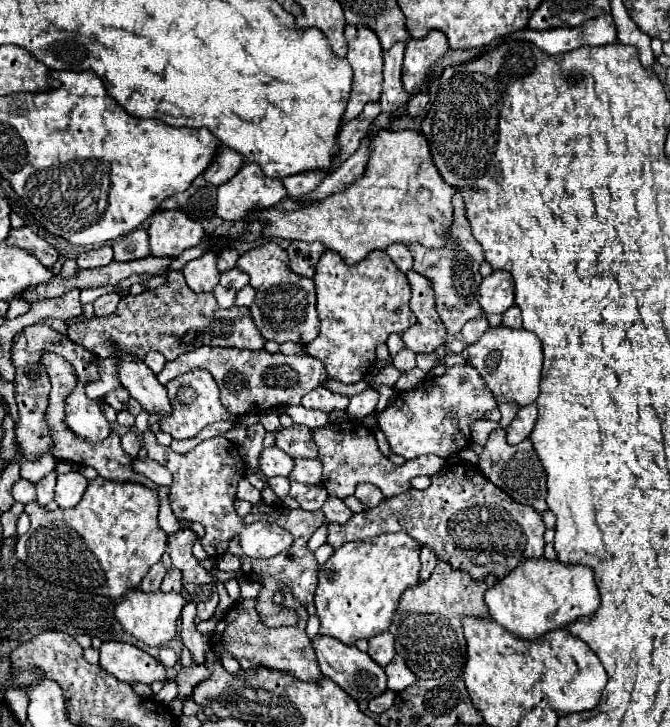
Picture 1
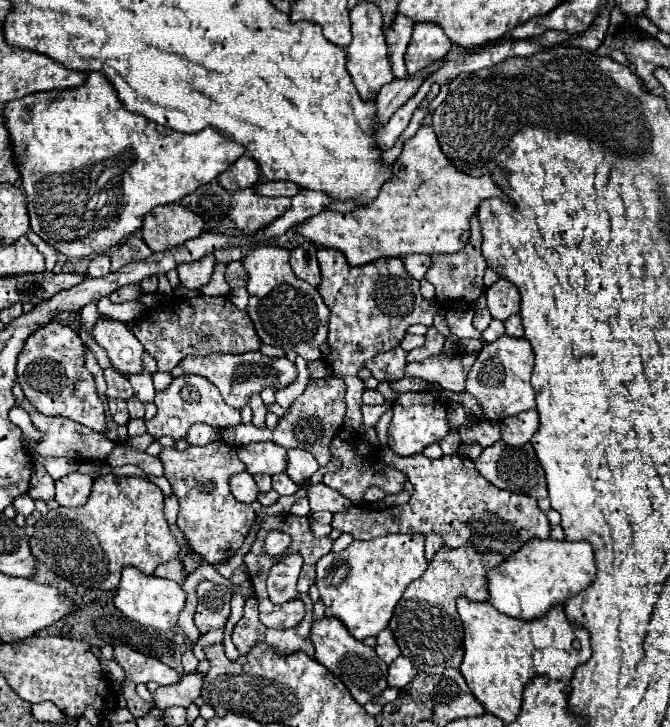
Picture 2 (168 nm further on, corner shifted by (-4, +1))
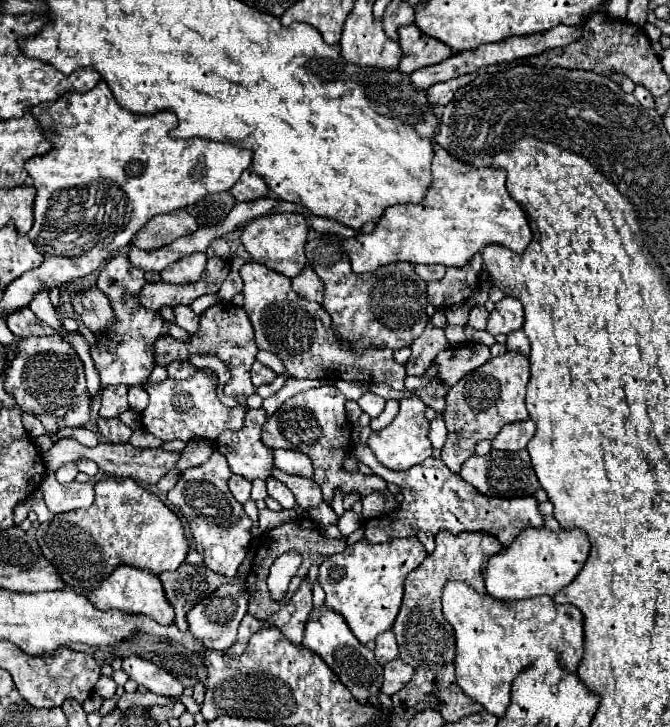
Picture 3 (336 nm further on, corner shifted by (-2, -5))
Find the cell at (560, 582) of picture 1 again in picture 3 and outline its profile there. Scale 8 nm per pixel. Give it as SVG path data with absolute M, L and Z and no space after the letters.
M525 528L513 540L509 548L489 558L485 568L485 588L487 594L501 602L517 602L545 594L543 588L565 588L575 580L587 562L591 542L583 530L559 530L551 532L547 528Z

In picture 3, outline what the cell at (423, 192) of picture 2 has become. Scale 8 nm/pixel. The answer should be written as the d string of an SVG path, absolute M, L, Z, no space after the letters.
M433 142L433 152L435 152L435 158L433 158L433 166L431 166L431 186L427 188L427 194L421 202L417 204L395 204L395 206L389 206L389 210L385 210L381 214L381 218L377 220L375 224L375 230L369 232L369 234L355 234L353 238L345 238L341 244L345 248L345 252L349 254L349 260L351 260L351 268L355 274L363 274L363 272L375 272L377 268L385 266L385 264L391 264L395 260L405 260L405 262L411 262L411 264L443 264L443 266L465 266L473 254L481 252L485 244L503 244L507 246L509 250L513 252L523 252L527 246L527 242L531 242L531 228L529 228L529 222L525 218L525 212L523 208L509 196L507 188L505 188L505 170L503 168L473 168L473 166L467 166L467 164L461 164L459 160L453 160L437 142Z

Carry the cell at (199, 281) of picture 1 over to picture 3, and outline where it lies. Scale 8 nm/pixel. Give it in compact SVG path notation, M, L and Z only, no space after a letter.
M195 252L195 254L189 254L189 258L173 262L169 268L165 268L161 272L161 278L163 282L169 282L169 284L191 284L201 278L205 264L207 264L207 256L201 252Z

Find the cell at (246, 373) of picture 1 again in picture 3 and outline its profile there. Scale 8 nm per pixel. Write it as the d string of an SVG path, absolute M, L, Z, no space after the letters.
M253 362L253 366L251 366L251 382L255 384L255 386L261 386L261 384L271 384L273 380L277 378L277 374L273 372L273 370L269 370L267 366L263 366L261 362Z

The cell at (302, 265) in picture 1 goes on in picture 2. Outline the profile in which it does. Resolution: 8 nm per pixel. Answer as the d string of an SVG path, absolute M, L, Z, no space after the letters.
M303 242L295 250L291 250L291 268L297 278L309 282L311 286L319 286L321 272L317 262L317 246L313 242Z

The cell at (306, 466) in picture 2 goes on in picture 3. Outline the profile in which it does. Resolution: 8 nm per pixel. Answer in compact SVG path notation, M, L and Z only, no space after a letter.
M275 450L273 464L275 468L291 476L305 476L305 478L313 476L313 466L311 466L309 456L295 450Z

